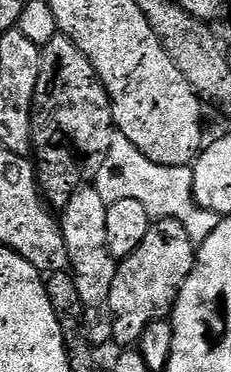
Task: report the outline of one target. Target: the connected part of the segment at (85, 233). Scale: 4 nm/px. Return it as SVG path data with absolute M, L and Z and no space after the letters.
M86 185L77 190L66 201L59 215L61 232L67 241L69 265L75 285L79 289L79 301L85 310L85 334L94 348L101 349L113 337L111 301L111 281L115 281L118 260L111 257L107 249L107 209L109 204L99 197L96 186Z

